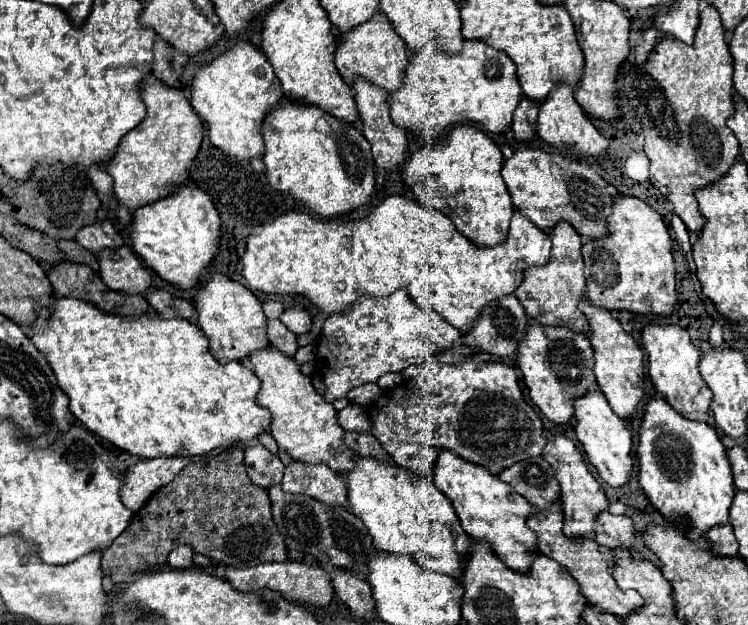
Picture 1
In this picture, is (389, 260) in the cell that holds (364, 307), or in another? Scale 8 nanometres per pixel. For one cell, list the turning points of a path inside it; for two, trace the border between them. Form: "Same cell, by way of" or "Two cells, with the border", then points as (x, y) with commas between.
Two cells, with the border (327, 317), (338, 313), (346, 314), (361, 296), (367, 295), (373, 298), (387, 297), (402, 289), (407, 291), (409, 298), (417, 306), (425, 310)

